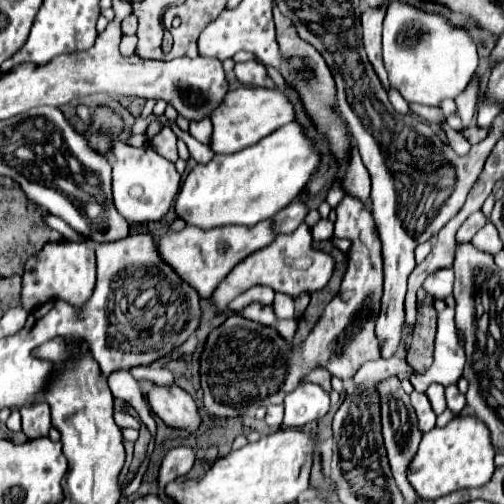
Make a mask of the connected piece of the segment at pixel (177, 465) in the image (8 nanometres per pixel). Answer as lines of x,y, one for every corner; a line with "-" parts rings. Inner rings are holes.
178,446
166,452
160,470
158,470
158,488
164,488
166,484
174,482
178,476
188,474
188,470
194,464
194,450
186,446

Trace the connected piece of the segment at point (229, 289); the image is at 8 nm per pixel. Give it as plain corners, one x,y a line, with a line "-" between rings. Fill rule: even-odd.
300,224
296,228
296,232
276,236
274,244
260,248
258,252
244,258
242,264
234,266
234,272
230,272
230,276
226,276
226,280
222,280
222,284
218,284
218,288
214,290
214,296
210,296
210,300
202,298
202,312
206,312
208,306
216,306
218,310
226,310
228,304
238,294
246,292
250,286
256,286
256,284
266,284
266,286
274,288
274,292
284,292
284,294
290,294
294,298
304,290
316,292
316,290
324,288
326,282
330,280
332,268
334,268
332,262
334,260
330,254
312,248
310,228
306,224

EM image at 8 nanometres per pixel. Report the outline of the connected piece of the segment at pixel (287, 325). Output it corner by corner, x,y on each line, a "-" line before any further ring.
292,318
292,320
282,320
282,322
276,322
276,330
278,330
286,340
292,340
294,330
296,330
296,324
298,324
296,318

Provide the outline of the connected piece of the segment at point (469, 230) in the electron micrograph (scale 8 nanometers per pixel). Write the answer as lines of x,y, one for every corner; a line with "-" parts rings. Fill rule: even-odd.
478,210
478,212
474,212
462,226
460,226
460,230
458,230
458,242
468,242
468,240
462,240
462,236
464,238
472,238
484,224
488,222
488,216
484,216
484,212
482,210

